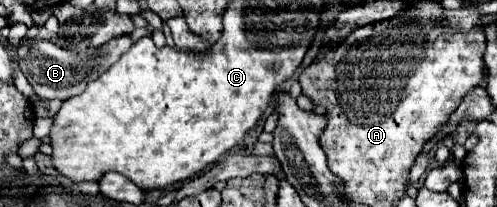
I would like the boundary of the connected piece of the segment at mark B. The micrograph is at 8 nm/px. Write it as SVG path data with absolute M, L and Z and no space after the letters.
M118 36L118 38L110 40L108 44L104 44L102 48L90 48L86 52L72 54L72 52L66 52L48 40L30 40L22 48L18 48L20 70L28 78L28 82L32 84L34 92L40 98L66 100L76 94L82 94L84 86L90 80L98 78L102 72L106 72L130 48L130 44L132 44L132 40L128 36Z

